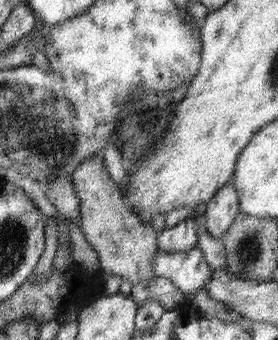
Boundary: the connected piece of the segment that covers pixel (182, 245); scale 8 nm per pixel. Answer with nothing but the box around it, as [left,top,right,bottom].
[158,219,198,254]

